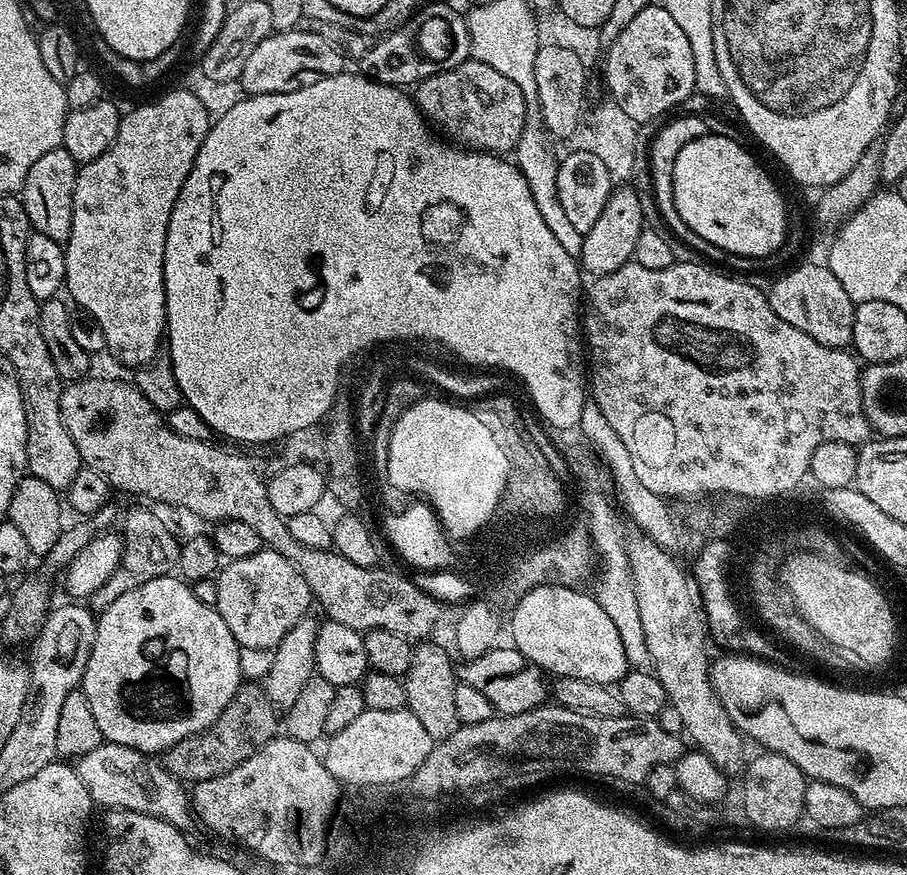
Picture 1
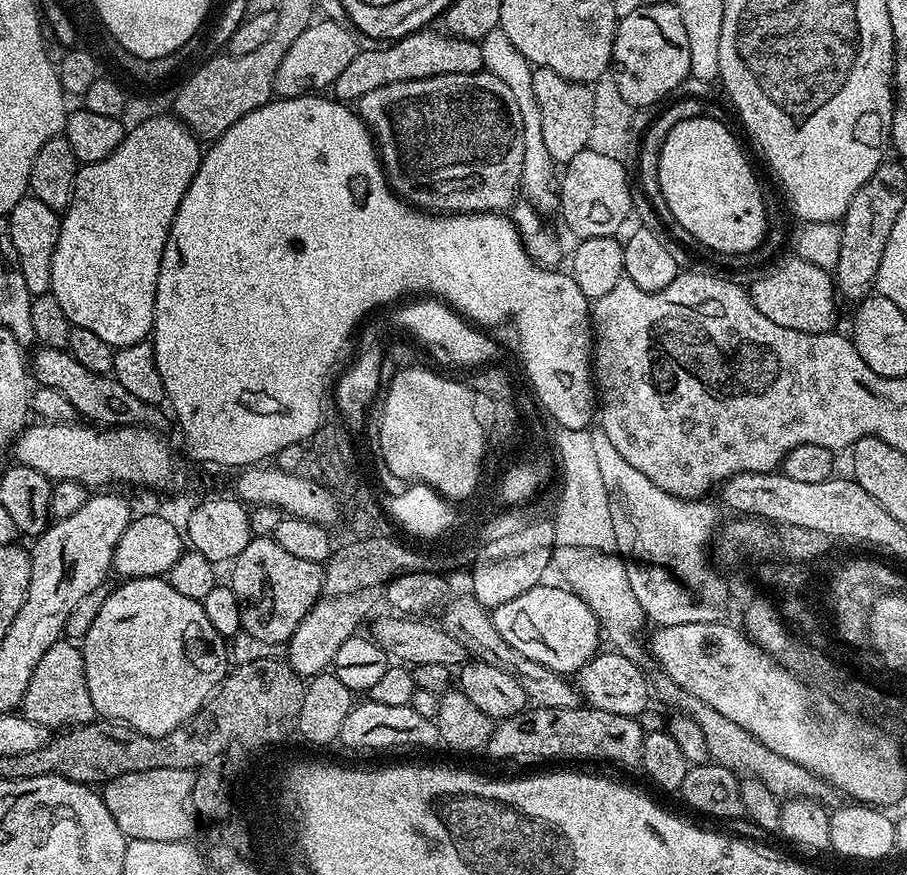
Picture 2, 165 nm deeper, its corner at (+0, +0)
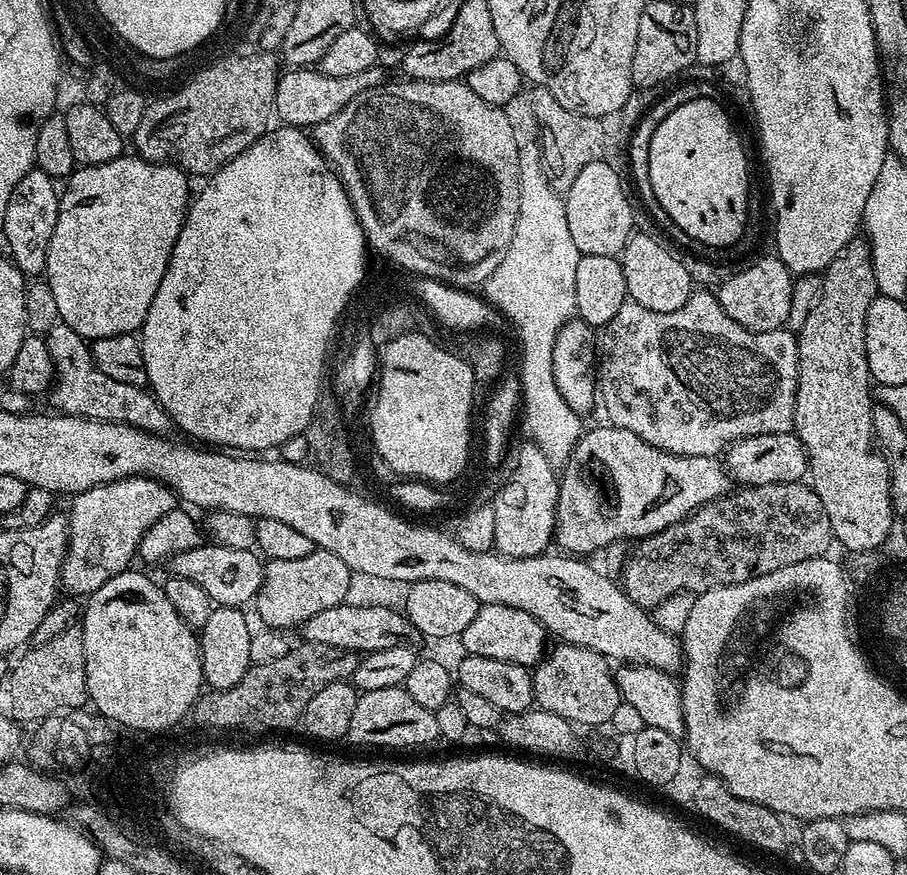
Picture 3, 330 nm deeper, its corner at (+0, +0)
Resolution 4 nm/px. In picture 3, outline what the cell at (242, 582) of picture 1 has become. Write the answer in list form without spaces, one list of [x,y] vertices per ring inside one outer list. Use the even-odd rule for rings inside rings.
[[[321,548],[306,554],[306,558],[291,562],[268,560],[264,566],[264,581],[254,601],[254,609],[260,615],[259,623],[277,630],[299,629],[307,620],[314,618],[314,614],[345,603],[349,599],[348,587],[352,580],[354,574],[346,562],[342,562],[338,554],[330,554]]]

